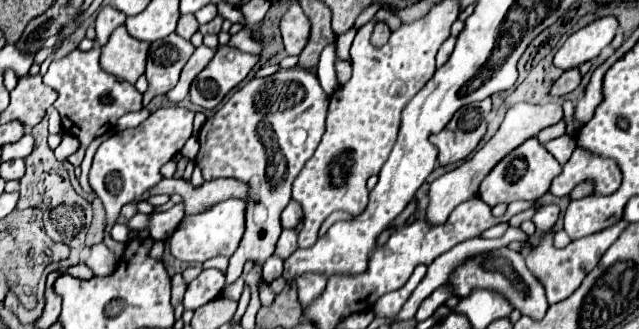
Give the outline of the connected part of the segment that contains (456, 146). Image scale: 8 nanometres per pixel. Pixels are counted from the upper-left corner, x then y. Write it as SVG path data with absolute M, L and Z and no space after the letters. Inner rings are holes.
M490 98L480 104L460 108L442 132L430 136L430 142L438 148L440 164L464 160L478 146L478 142L486 134L488 108L492 108Z

